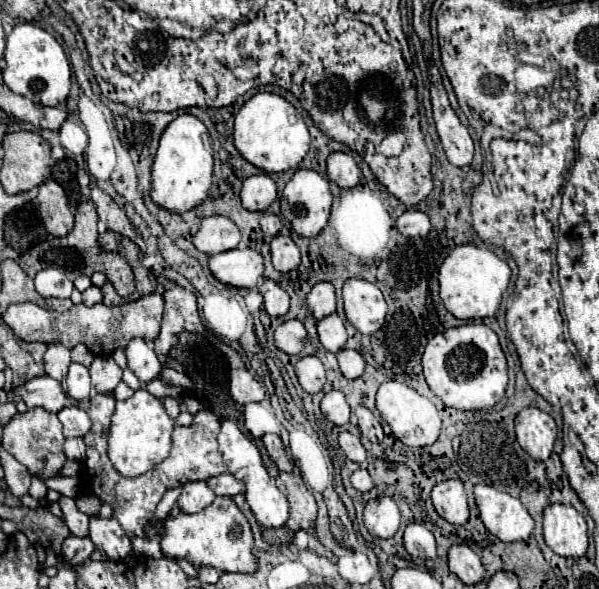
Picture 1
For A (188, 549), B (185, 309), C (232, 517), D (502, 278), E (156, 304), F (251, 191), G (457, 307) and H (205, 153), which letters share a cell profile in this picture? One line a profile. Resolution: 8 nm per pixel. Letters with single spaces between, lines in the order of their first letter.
A C
B
D G
E
F
H

